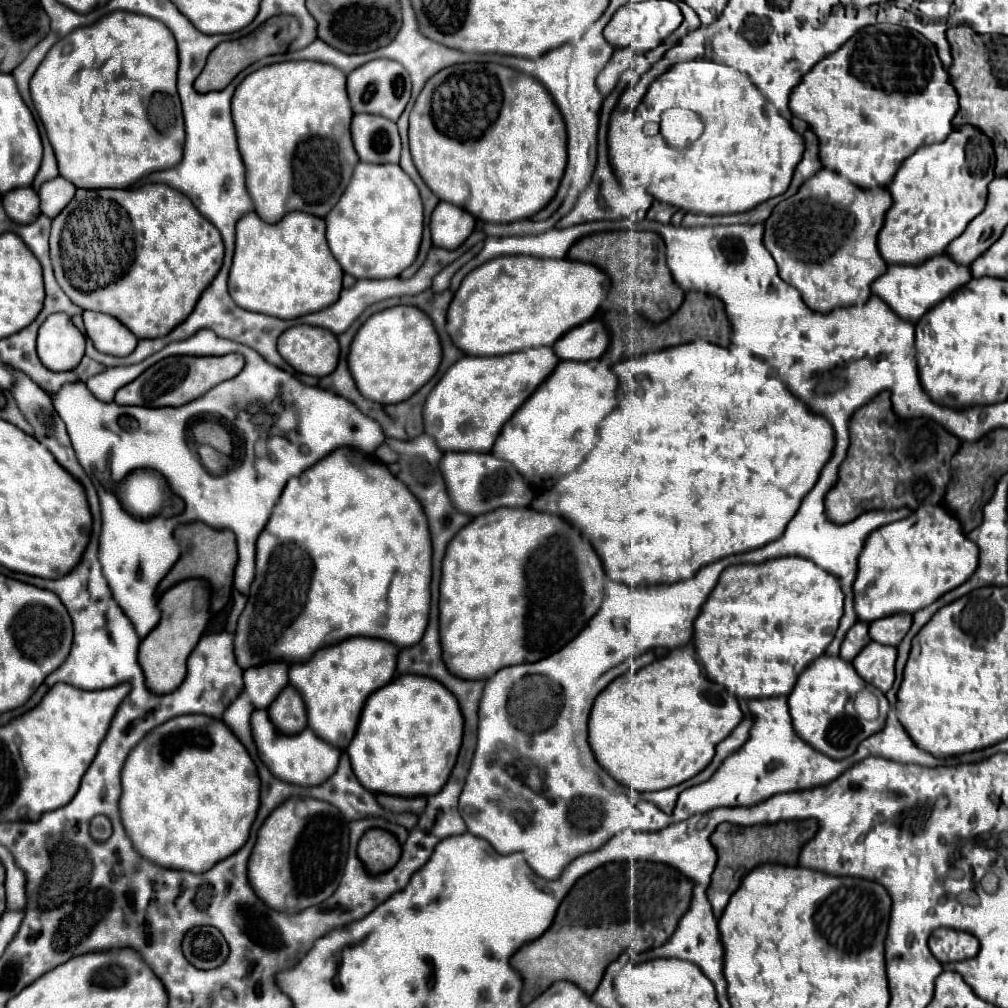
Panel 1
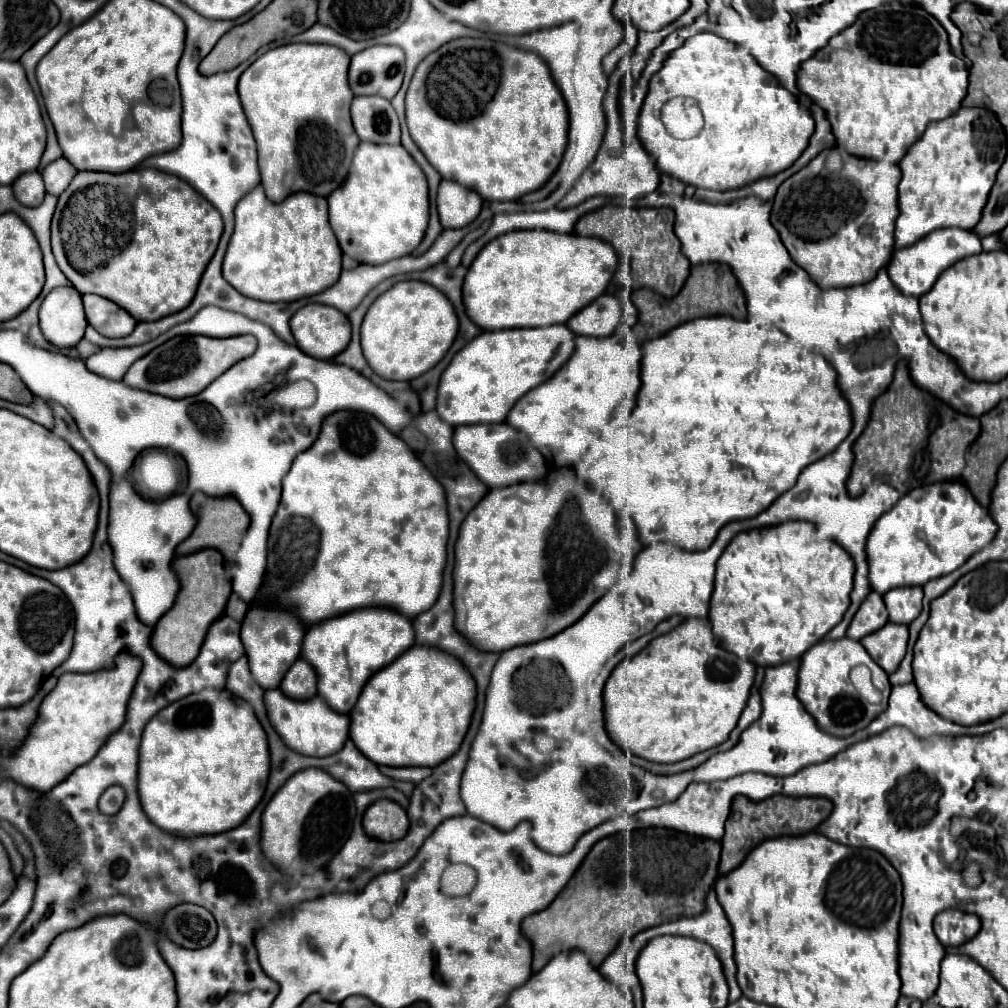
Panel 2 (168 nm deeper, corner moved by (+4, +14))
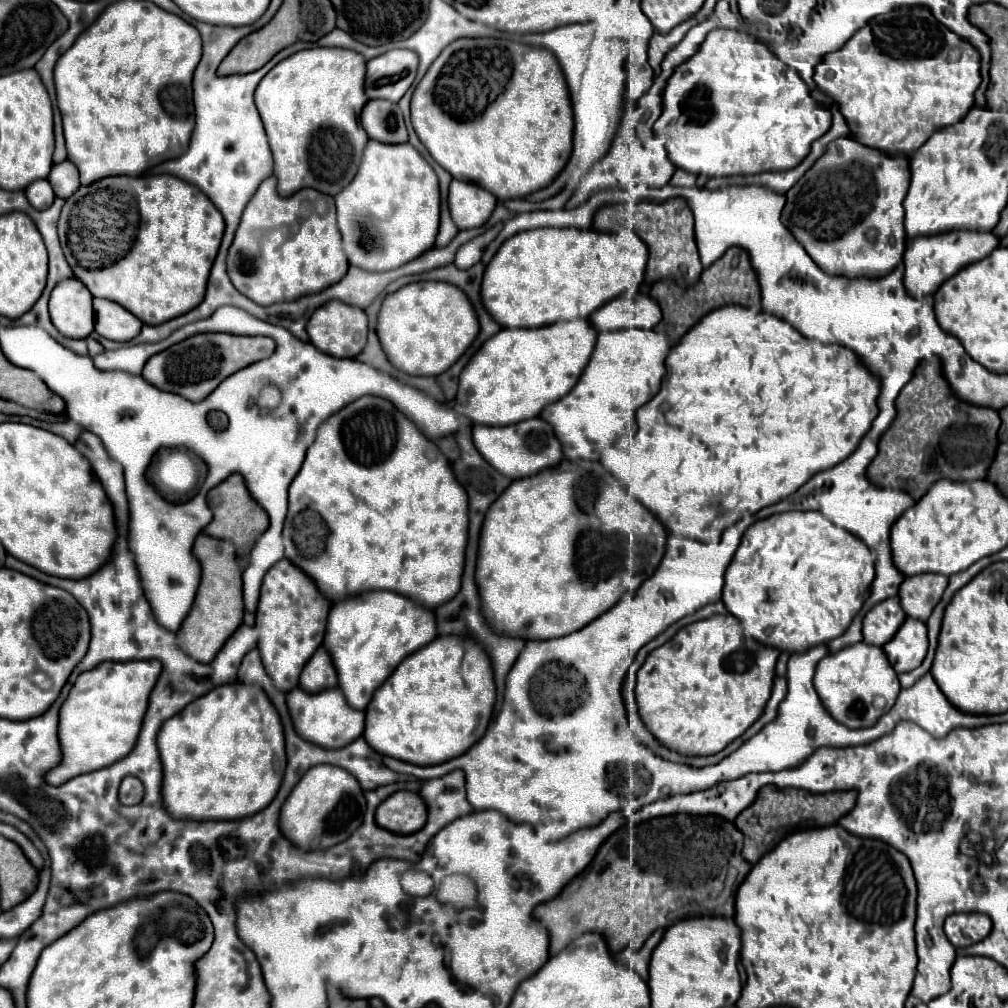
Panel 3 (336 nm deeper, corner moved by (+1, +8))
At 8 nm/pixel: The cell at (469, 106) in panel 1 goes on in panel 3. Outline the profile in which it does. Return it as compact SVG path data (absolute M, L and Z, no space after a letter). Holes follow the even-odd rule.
M460 38L452 42L438 58L436 62L428 68L426 76L420 80L420 84L414 90L412 96L412 126L422 140L422 144L428 148L432 158L446 168L452 178L464 180L464 182L474 182L488 192L492 192L498 200L510 200L510 198L522 198L528 196L544 186L548 186L566 166L570 152L572 152L572 104L570 104L570 94L568 86L564 82L564 74L560 70L560 64L556 62L556 56L550 50L540 50L536 46L520 44L514 40L506 38Z

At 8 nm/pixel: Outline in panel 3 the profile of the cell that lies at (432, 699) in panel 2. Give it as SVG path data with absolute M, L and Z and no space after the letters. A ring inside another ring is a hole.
M438 636L428 646L410 654L392 672L388 682L376 690L366 710L366 742L380 754L392 756L410 764L442 764L462 756L486 732L496 702L496 684L492 664L484 648L472 638L464 636Z

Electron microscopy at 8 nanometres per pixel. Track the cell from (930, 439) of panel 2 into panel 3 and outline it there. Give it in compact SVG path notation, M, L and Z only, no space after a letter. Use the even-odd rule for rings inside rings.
M938 356L926 358L918 366L914 378L900 392L896 408L898 418L880 438L878 454L870 466L870 478L876 484L904 490L914 500L920 500L940 478L986 478L988 466L996 456L998 428L1002 424L1000 414L994 408L974 406L960 400L942 376L942 362Z

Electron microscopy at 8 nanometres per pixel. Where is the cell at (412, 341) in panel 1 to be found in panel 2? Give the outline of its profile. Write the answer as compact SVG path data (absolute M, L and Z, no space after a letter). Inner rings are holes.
M405 280L397 282L369 306L361 324L361 348L377 376L385 376L385 380L413 380L445 356L455 334L457 316L451 302L425 282Z

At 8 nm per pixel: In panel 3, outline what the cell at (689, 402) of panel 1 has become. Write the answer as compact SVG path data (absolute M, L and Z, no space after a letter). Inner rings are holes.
M722 306L712 310L710 314L706 314L692 330L688 330L680 342L670 350L668 358L666 358L666 374L662 380L662 388L660 392L646 402L638 414L636 414L636 422L638 428L636 432L630 436L630 444L628 448L620 450L616 446L610 446L606 450L602 450L600 462L612 470L612 474L628 488L628 492L640 500L648 510L652 510L662 524L668 528L670 534L676 536L688 536L700 542L718 542L722 532L738 522L744 514L756 514L760 508L770 506L790 494L794 494L808 478L812 478L812 474L818 474L820 470L828 470L836 464L840 464L844 458L848 458L858 442L862 440L862 436L868 432L868 428L872 426L872 420L878 414L878 396L880 396L880 378L870 372L866 368L866 364L846 346L842 344L820 344L816 340L810 340L806 336L802 336L798 330L794 330L794 326L774 314L768 312L752 312L744 306Z

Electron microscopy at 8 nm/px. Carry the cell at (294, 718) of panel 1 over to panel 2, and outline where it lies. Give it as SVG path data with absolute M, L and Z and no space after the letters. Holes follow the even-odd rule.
M299 658L281 680L279 690L285 692L285 696L293 700L309 700L311 696L317 694L315 684L317 684L317 676L313 668L305 660Z

